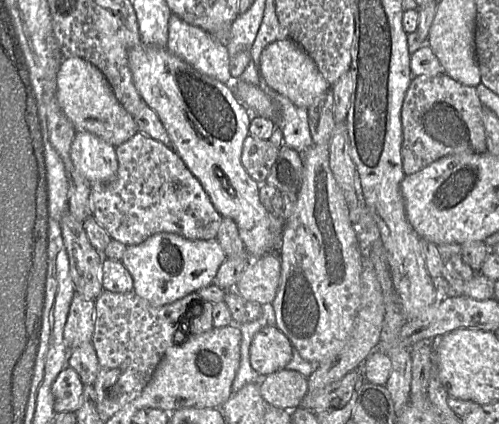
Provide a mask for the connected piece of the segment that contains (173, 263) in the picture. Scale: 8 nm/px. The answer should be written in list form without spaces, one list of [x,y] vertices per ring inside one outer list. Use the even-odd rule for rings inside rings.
[[[160,232],[141,244],[127,246],[121,262],[132,276],[133,291],[154,306],[164,306],[210,285],[226,258],[217,239],[192,240]]]

